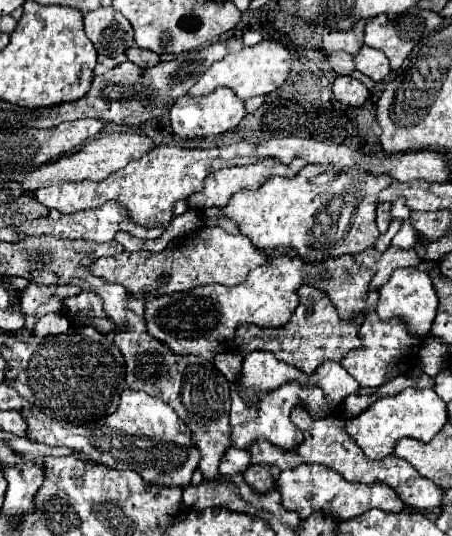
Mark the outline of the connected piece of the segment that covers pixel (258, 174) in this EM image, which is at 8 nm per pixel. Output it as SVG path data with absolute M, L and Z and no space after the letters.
M262 159L242 167L228 167L208 175L204 191L198 191L188 197L192 209L202 211L208 207L224 207L228 199L240 189L258 189L270 177L294 177L304 167L304 159L294 159L290 165L280 163L278 159Z

